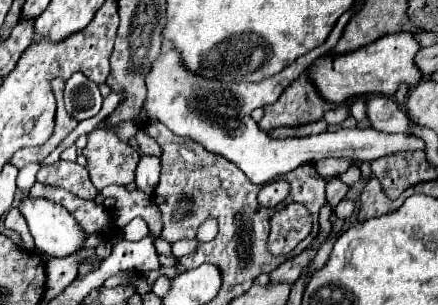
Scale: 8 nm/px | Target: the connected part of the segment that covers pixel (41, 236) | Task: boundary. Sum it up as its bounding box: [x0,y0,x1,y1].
[19,195,85,257]

